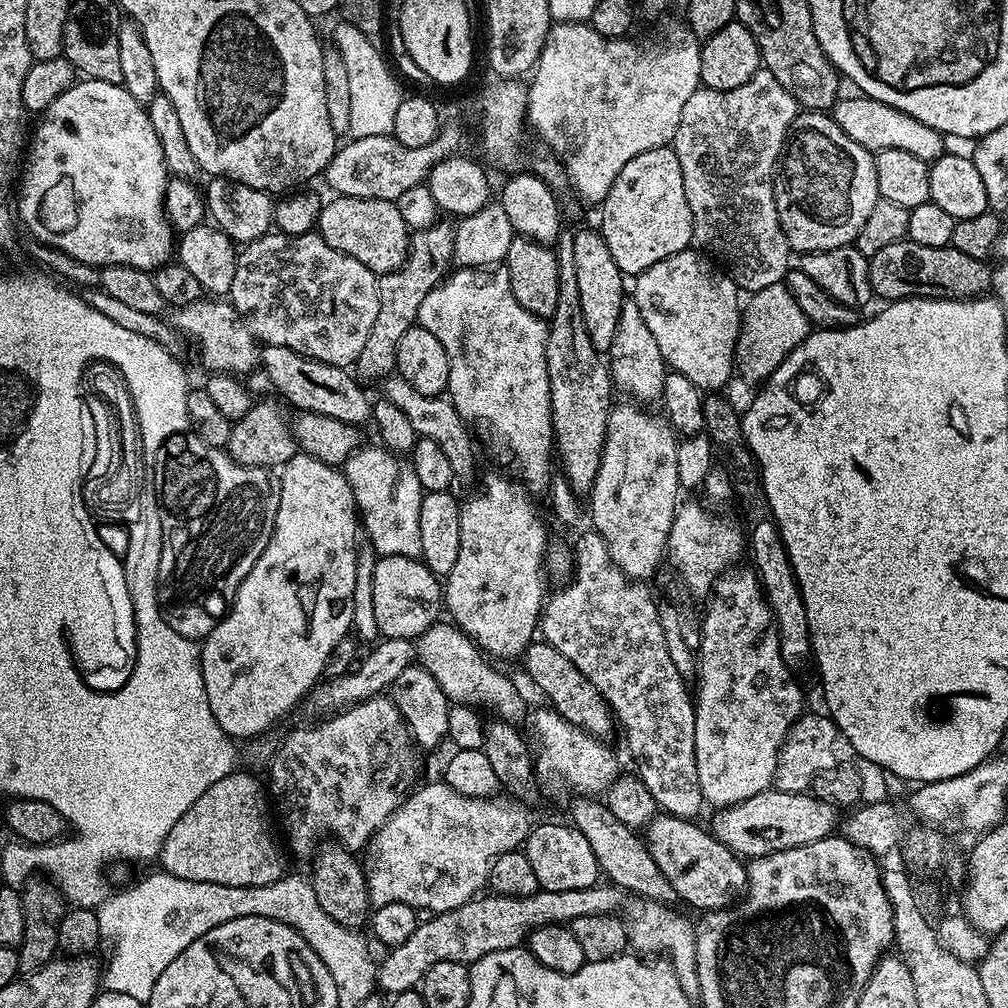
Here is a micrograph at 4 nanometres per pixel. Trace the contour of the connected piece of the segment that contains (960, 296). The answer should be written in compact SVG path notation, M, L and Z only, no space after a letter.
M910 239L890 242L878 250L868 261L868 281L873 293L881 296L881 301L907 300L910 296L935 296L945 300L971 300L983 296L989 291L992 282L992 273L984 260L970 258L970 254L962 254L962 250L953 248L935 248L934 246L918 246Z

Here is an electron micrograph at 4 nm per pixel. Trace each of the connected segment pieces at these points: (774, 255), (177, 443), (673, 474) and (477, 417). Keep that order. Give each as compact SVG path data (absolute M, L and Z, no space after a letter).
M761 70L754 74L754 78L750 78L750 82L746 82L742 86L734 86L734 90L714 90L713 88L703 86L697 88L694 94L690 94L690 99L686 101L686 106L682 106L682 118L678 122L678 130L674 134L670 145L676 151L678 166L682 166L682 186L686 186L686 202L690 202L692 235L695 243L705 253L715 257L726 269L728 275L732 277L736 287L748 294L763 290L766 286L774 286L781 283L790 269L790 263L788 263L790 249L786 242L786 234L782 234L782 226L780 225L778 210L776 209L776 195L772 185L778 171L778 165L782 160L782 153L786 147L788 129L791 128L797 114L798 105L796 99L785 90L782 82L778 82L778 78L774 78L774 74Z
M195 434L171 436L156 451L156 459L152 464L152 469L154 470L154 478L156 480L155 499L157 501L161 500L164 503L164 506L162 505L164 511L162 519L166 533L164 545L162 546L162 562L158 566L158 598L160 599L160 609L168 625L174 630L178 630L178 634L182 634L188 640L200 642L210 634L210 630L214 630L217 620L224 619L233 598L236 596L238 586L246 578L246 574L250 574L254 562L258 562L262 550L266 550L266 546L270 542L272 531L274 530L274 518L278 514L278 498L280 497L278 484L269 469L235 464L225 449L210 446L206 442L202 442L202 438Z
M613 403L612 410L608 413L602 458L590 493L591 527L606 542L606 550L610 550L610 558L618 566L618 570L622 570L622 574L637 582L648 582L655 577L660 560L662 562L665 559L670 526L682 500L682 489L678 482L678 437L663 415L643 412L639 403L627 403Z
M480 267L480 268L459 268L444 277L437 284L434 290L430 290L430 294L426 294L426 298L422 302L422 306L418 306L418 318L416 324L419 327L430 330L430 334L434 334L434 338L438 338L438 342L442 342L442 346L448 355L448 365L450 366L450 374L448 375L447 395L450 397L451 404L456 408L458 414L467 424L468 428L478 437L482 443L488 447L488 452L500 464L505 464L507 471L519 483L528 489L529 493L536 494L539 488L547 489L552 476L552 464L554 468L554 437L552 434L552 403L550 402L550 378L546 370L546 338L548 337L548 324L543 319L534 314L530 314L530 310L526 310L522 306L518 306L518 298L514 298L512 287L510 286L510 274L507 267Z

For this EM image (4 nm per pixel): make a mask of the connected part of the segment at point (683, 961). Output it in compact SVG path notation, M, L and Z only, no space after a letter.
M641 898L627 901L626 923L628 925L628 943L637 953L648 958L660 958L671 964L682 990L693 998L699 997L698 970L696 969L696 924L688 921L680 912L675 912L671 903L660 903Z

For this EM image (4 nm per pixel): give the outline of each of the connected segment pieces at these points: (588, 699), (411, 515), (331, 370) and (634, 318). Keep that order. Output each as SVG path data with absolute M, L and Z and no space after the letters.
M533 642L525 649L522 663L529 678L536 683L537 690L548 699L545 701L559 716L566 718L566 722L578 726L583 732L589 732L591 736L608 738L612 728L614 729L612 710L602 694L598 694L596 687L582 674L582 670L578 670L578 666L574 666L574 662L566 658L566 654L554 650L554 646L547 642Z
M361 446L344 459L342 471L350 490L356 499L359 519L362 528L368 531L367 543L372 545L377 557L382 556L420 556L422 550L422 534L418 530L418 514L422 510L422 498L425 490L418 482L418 474L414 474L411 463L399 455L393 454L383 446L367 448Z
M266 344L260 350L259 367L264 368L268 380L296 407L300 412L326 414L330 418L338 418L338 422L346 422L357 426L369 423L372 404L363 392L361 381L348 368L330 366L326 362L318 362L309 356L298 354L286 346Z
M625 299L618 318L618 330L614 330L614 342L606 353L606 363L612 374L613 385L624 392L629 392L636 402L644 400L659 401L664 389L666 365L662 358L662 350L658 350L658 342L654 342L654 334L642 319L642 310L638 310L635 300Z

